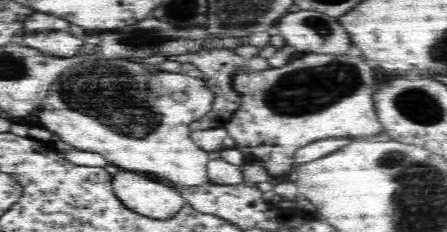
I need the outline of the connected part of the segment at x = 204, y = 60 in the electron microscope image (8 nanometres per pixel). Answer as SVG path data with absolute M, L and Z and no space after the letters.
M211 49L211 51L197 51L195 53L187 53L183 55L171 55L169 61L177 63L190 63L203 73L203 81L207 84L209 90L213 90L212 110L209 111L201 121L195 121L190 125L191 131L201 131L203 129L213 129L215 127L223 127L229 123L229 119L236 113L236 107L240 103L240 97L233 90L233 81L235 72L237 71L250 71L250 59L240 57L235 54L235 51L227 49Z

